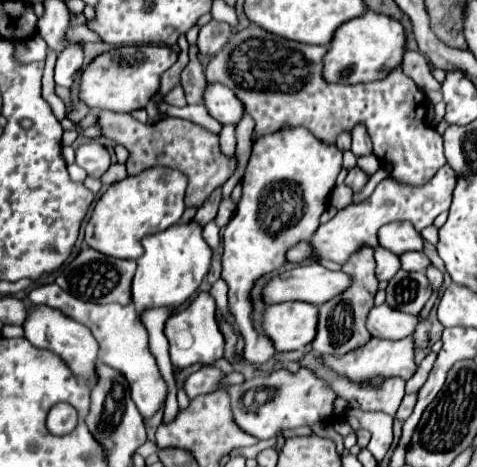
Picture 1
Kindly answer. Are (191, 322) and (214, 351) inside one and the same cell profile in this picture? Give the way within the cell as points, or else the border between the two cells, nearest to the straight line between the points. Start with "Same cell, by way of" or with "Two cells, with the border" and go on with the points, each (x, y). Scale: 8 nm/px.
Same cell, by way of (200, 336)

